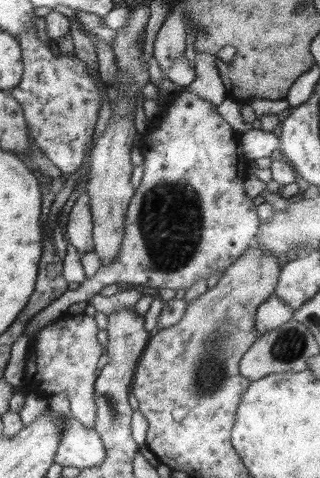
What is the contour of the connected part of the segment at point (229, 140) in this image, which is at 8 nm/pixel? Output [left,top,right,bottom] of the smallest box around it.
[25,87,261,339]

